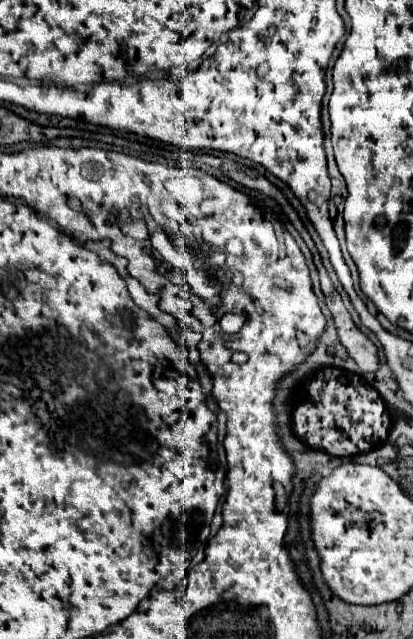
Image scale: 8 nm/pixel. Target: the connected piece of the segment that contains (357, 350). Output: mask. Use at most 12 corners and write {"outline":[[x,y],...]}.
{"outline":[[313,250],[339,342],[363,372],[377,370],[377,348],[353,324]]}

